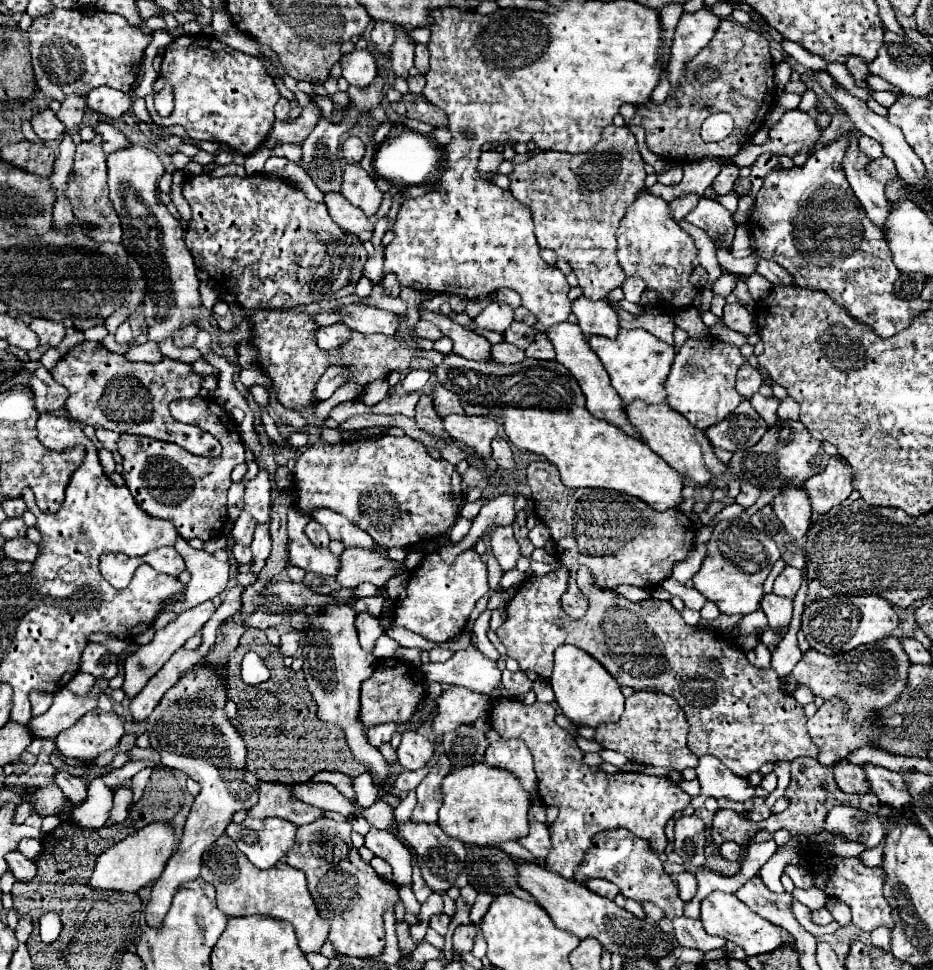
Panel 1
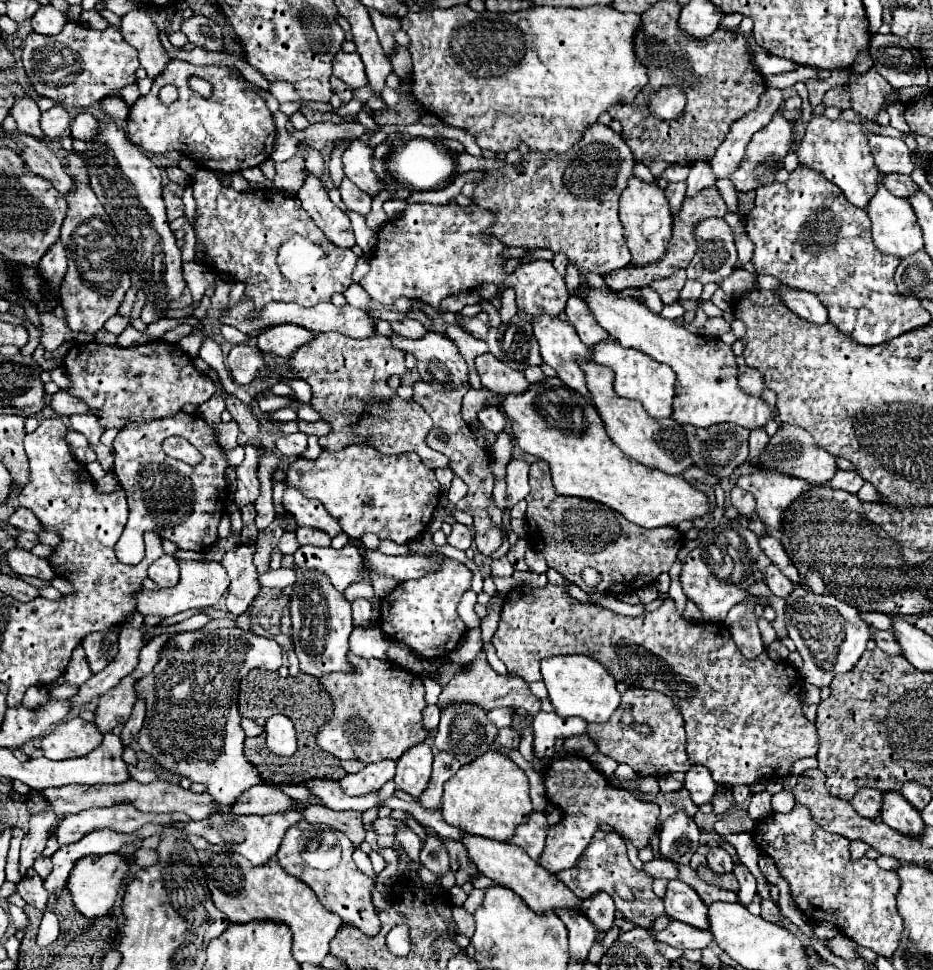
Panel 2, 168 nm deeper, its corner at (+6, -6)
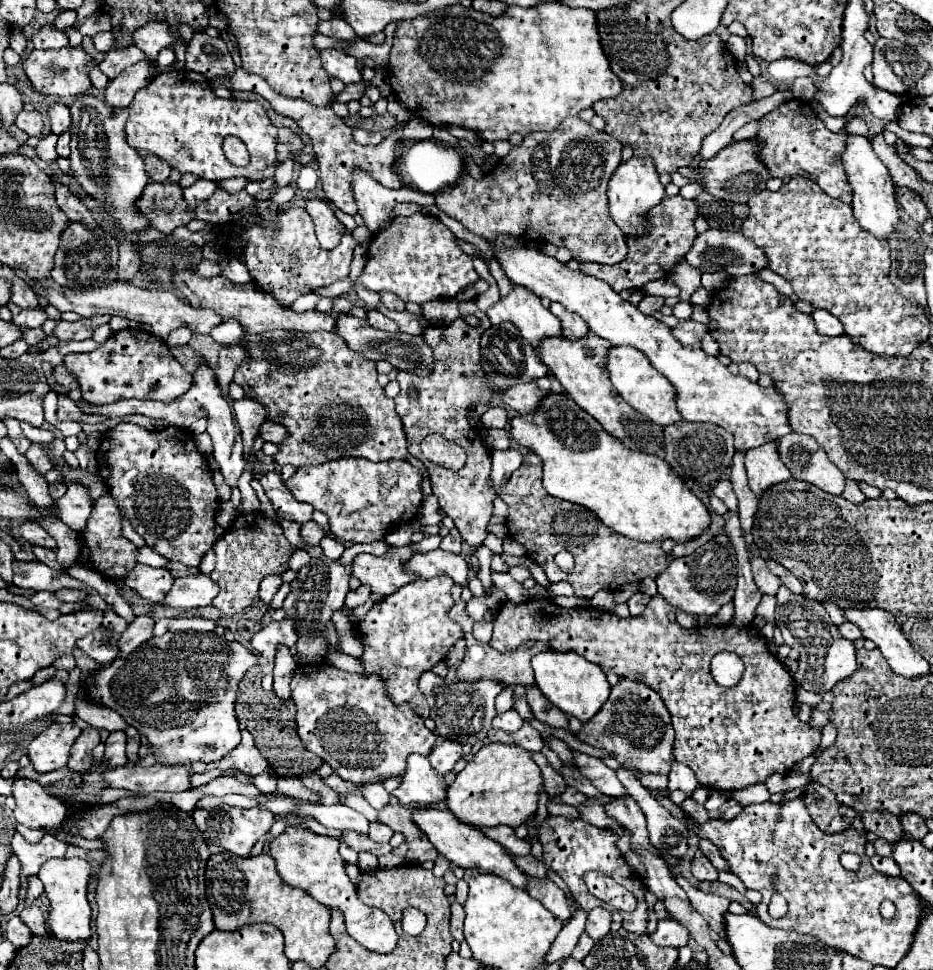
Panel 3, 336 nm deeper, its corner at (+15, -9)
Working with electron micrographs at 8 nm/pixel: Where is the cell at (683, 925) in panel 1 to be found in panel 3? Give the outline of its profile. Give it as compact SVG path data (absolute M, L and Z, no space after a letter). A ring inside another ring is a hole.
M661 919L657 923L657 931L653 935L649 935L651 941L655 945L661 945L661 947L685 947L687 941L689 941L689 933L673 919Z

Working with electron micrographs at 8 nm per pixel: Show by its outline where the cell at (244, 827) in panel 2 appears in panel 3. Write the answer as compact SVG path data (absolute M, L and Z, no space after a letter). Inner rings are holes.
M215 805L215 807L205 807L205 809L195 809L193 819L195 819L197 829L201 829L201 835L205 837L207 845L217 845L223 851L239 855L243 859L247 859L251 855L259 837L263 837L275 821L275 817L269 809L263 809L263 807L241 809L241 807L231 807L231 805Z

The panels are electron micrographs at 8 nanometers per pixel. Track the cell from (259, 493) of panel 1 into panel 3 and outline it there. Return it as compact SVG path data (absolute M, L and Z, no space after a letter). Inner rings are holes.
M201 367L195 375L193 375L193 387L177 397L173 403L165 405L165 403L157 403L157 401L137 401L137 399L129 399L129 401L119 401L119 403L111 403L111 405L89 405L83 401L77 401L79 409L83 409L85 413L93 413L99 417L107 417L107 419L119 419L125 415L133 415L133 413L141 413L153 419L163 419L167 425L175 425L177 428L189 428L195 419L199 417L209 417L209 435L213 442L213 457L217 459L220 472L225 477L225 483L229 487L237 487L239 477L243 475L246 462L243 461L243 445L241 445L241 433L233 421L231 415L231 407L229 403L223 399L217 383L215 383L215 375L209 367Z

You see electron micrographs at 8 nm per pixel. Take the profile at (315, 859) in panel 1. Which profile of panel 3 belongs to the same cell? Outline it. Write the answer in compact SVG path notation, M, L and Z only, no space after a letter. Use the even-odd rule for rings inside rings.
M287 827L277 839L271 841L269 853L277 863L279 877L299 889L305 889L313 899L323 903L329 909L339 909L345 915L347 933L361 943L365 949L377 953L389 953L397 945L397 933L391 919L373 907L367 907L357 897L357 889L351 883L349 875L345 873L345 861L339 855L339 839L337 837L323 837L309 829L301 827Z

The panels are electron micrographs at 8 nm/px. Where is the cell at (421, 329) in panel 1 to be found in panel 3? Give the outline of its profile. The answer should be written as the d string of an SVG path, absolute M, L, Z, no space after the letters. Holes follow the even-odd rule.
M375 309L367 311L367 323L371 327L375 327L375 329L383 329L383 331L389 331L389 333L397 333L399 331L399 327L397 327L395 321L391 321L389 317L385 317L383 313L379 313Z

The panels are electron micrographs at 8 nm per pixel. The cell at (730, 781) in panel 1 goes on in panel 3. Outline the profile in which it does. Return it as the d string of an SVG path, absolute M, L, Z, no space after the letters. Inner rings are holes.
M675 761L671 765L671 773L669 773L669 789L679 789L687 795L693 795L693 791L697 787L699 787L699 783L695 779L695 773L687 765L681 765Z

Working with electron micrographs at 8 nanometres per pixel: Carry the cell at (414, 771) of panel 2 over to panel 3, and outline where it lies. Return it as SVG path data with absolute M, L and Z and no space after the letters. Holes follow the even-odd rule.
M411 753L407 757L407 769L401 775L401 785L391 795L403 805L433 803L437 799L445 799L443 777L433 773L427 757Z

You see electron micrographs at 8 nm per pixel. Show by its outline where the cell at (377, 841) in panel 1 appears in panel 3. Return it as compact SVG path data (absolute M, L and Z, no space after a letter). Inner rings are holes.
M371 823L371 829L369 829L369 839L371 841L377 841L377 843L389 843L389 839L393 837L393 831L383 825L383 823Z

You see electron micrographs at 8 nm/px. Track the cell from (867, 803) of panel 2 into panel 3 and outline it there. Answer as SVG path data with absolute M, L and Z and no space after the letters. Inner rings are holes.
M865 811L861 813L863 827L871 833L875 833L881 839L887 839L889 843L895 843L901 837L901 823L899 817L893 817L893 813L879 813L879 811Z

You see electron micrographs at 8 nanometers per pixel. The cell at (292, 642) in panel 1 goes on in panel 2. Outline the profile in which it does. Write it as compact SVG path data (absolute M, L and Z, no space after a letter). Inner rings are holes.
M224 628L212 632L180 632L170 638L162 650L160 660L154 666L152 674L136 682L136 698L146 702L146 718L140 730L138 744L144 752L152 754L162 768L176 776L184 776L192 782L202 782L208 792L220 804L232 804L244 790L262 782L258 770L244 756L244 730L240 726L238 712L238 690L240 680L254 668L260 670L278 670L282 666L282 650L272 638L256 636L250 630Z

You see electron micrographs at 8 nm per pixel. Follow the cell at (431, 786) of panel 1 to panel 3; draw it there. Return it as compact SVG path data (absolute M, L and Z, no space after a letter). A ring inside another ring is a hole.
M443 741L441 745L433 747L433 753L429 753L431 767L437 775L445 775L461 757L461 745L455 741Z

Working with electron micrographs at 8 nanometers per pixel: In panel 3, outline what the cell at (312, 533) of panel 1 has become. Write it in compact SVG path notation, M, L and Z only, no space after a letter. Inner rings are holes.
M309 521L301 527L301 539L305 545L319 545L319 541L323 539L323 531L315 521Z

